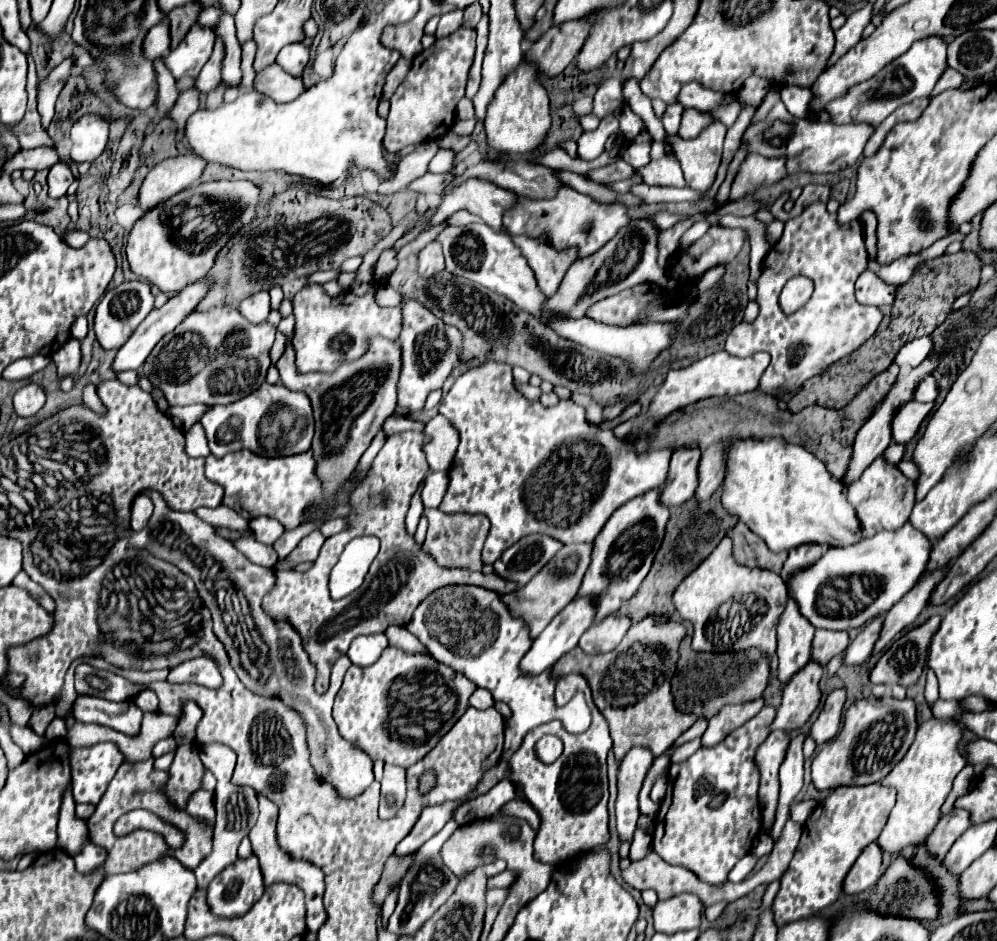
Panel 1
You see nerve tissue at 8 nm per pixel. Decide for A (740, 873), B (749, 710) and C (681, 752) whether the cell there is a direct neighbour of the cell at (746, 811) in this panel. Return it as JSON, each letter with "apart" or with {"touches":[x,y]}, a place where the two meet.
{"A":{"touches":[734,865]},"B":{"touches":[734,729]},"C":{"touches":[689,756]}}

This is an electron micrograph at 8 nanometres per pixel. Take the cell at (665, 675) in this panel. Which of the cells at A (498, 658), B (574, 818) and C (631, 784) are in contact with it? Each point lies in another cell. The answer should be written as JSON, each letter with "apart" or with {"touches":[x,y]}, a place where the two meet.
{"A":{"touches":[552,674]},"B":{"touches":[593,701]},"C":{"touches":[640,746]}}

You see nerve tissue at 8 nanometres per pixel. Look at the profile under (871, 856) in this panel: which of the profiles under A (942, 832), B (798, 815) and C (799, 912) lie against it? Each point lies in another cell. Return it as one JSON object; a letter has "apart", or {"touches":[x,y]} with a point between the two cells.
{"A":"apart","B":"apart","C":{"touches":[854,863]}}

